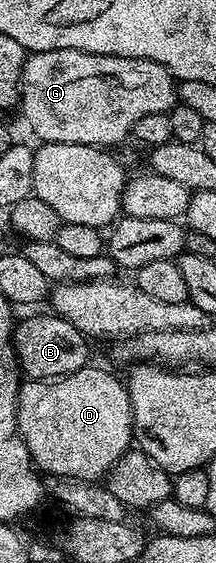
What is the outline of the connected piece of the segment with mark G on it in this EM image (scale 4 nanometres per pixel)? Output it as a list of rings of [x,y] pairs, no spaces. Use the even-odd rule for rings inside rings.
[[[48,50],[47,52],[32,52],[26,57],[23,64],[23,76],[21,77],[21,101],[19,110],[25,113],[25,118],[29,121],[29,126],[38,134],[41,142],[62,142],[63,144],[87,144],[88,146],[99,146],[102,148],[113,148],[116,142],[121,142],[126,137],[132,135],[135,124],[143,120],[143,116],[152,114],[168,114],[174,106],[178,105],[177,97],[178,83],[170,74],[166,66],[155,64],[151,60],[142,58],[120,58],[110,54],[92,54],[82,50]]]

